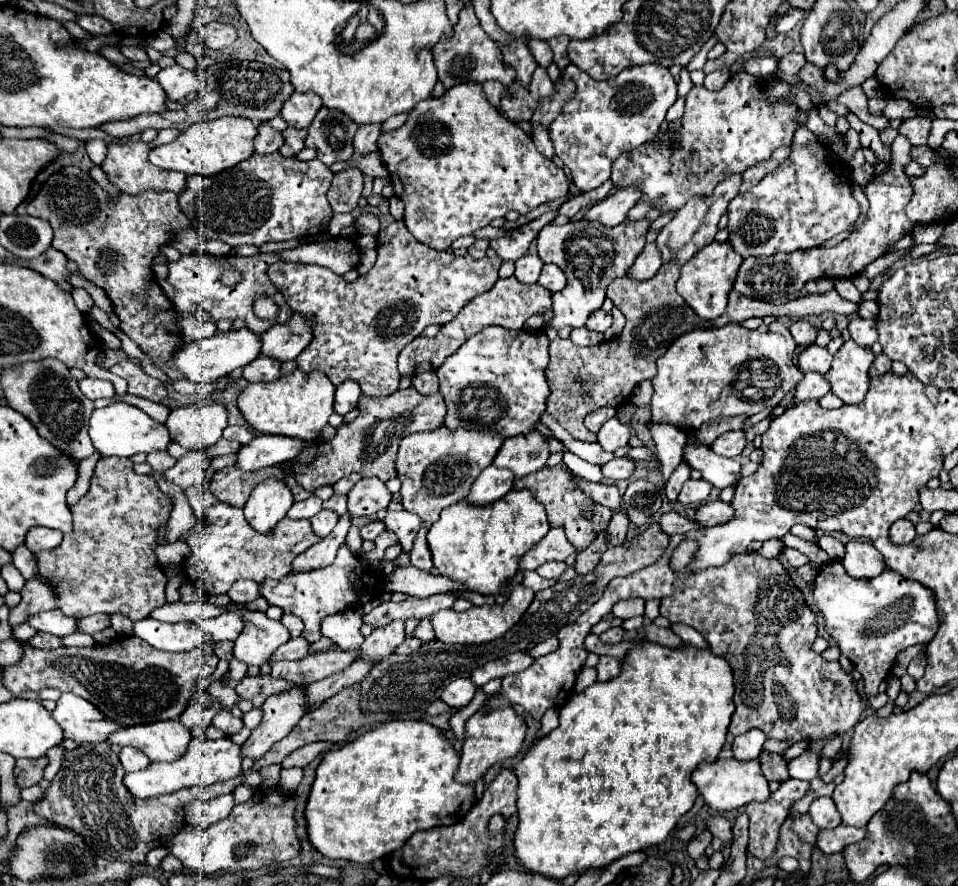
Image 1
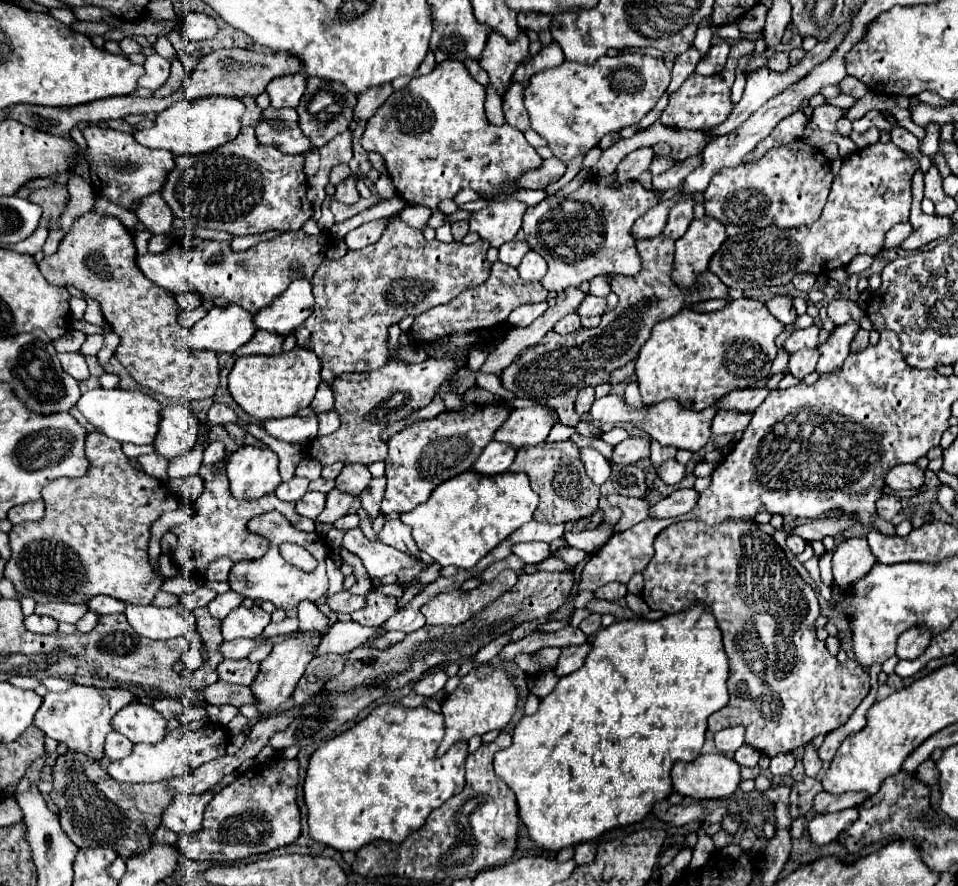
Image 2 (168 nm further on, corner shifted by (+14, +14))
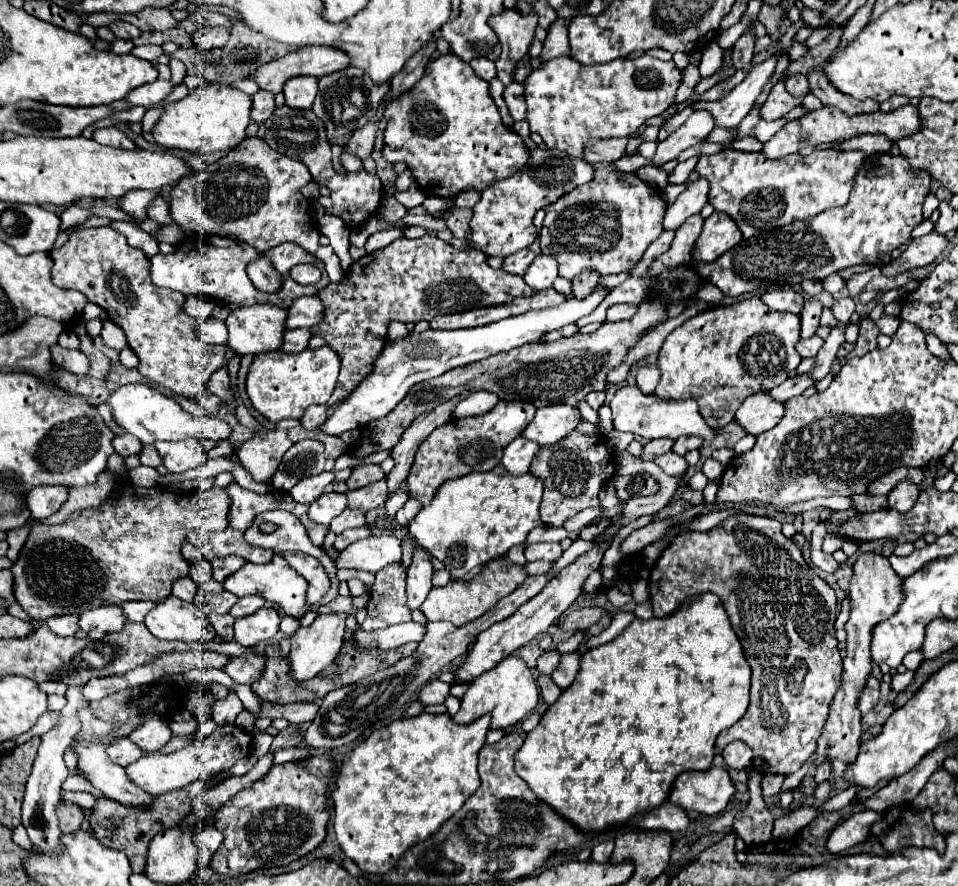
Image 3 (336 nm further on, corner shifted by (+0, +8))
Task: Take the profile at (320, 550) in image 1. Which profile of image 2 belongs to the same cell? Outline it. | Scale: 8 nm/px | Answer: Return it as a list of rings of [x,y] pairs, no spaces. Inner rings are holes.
[[[332,489],[326,495],[326,507],[320,513],[320,517],[316,517],[316,523],[334,523],[336,519],[344,517],[352,505],[354,497],[348,493],[338,493],[338,489]]]

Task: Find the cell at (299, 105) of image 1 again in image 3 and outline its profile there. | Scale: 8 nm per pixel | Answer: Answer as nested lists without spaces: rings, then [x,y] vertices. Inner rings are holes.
[[[300,75],[284,83],[286,105],[294,109],[310,109],[318,93],[318,79],[310,75]]]

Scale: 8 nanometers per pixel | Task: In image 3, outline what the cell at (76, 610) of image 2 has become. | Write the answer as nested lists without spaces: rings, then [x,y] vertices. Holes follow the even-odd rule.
[[[96,607],[92,611],[86,611],[80,615],[80,627],[84,631],[100,629],[102,633],[114,633],[122,631],[122,625],[126,625],[126,615],[122,607]]]

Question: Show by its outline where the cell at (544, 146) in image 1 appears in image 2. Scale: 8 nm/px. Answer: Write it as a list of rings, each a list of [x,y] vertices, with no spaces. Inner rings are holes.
[[[516,81],[510,87],[512,89],[508,89],[506,95],[504,95],[506,123],[520,129],[520,131],[526,131],[530,127],[530,117],[528,117],[528,113],[524,109],[524,89]]]

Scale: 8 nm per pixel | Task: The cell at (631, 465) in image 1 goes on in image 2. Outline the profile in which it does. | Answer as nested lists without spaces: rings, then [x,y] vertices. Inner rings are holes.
[[[628,437],[626,441],[618,443],[612,449],[610,463],[612,465],[630,465],[630,463],[636,463],[638,459],[644,459],[644,457],[650,457],[650,441],[640,439],[640,437]]]

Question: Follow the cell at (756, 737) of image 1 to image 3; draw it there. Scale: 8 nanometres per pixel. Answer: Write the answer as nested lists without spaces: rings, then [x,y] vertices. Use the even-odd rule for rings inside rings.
[[[734,741],[730,743],[724,751],[722,751],[722,757],[726,761],[726,767],[728,769],[746,769],[752,765],[752,751],[746,743],[742,741]]]

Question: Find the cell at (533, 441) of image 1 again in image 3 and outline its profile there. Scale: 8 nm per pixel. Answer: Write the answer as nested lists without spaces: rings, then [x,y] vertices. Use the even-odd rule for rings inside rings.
[[[572,405],[542,407],[536,411],[532,423],[524,429],[524,437],[538,445],[554,445],[564,439],[580,423],[580,411]]]

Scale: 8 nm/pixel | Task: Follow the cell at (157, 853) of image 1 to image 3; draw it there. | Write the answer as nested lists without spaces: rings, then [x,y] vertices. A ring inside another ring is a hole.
[[[212,825],[208,827],[202,827],[198,829],[198,849],[200,849],[200,855],[198,855],[198,865],[200,867],[208,867],[210,865],[210,859],[212,855],[218,851],[218,847],[222,845],[224,841],[224,835]]]

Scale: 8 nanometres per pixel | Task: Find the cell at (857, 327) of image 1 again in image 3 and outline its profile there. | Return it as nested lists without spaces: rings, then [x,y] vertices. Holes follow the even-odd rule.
[[[840,297],[832,303],[832,315],[840,321],[840,323],[848,323],[850,315],[854,313],[854,301],[850,297]]]

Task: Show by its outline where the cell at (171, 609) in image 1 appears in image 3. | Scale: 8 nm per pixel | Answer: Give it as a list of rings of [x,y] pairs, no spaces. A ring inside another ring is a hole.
[[[198,591],[196,597],[194,597],[194,605],[204,613],[204,615],[210,615],[210,613],[218,613],[218,615],[224,615],[224,613],[230,613],[230,607],[234,607],[238,601],[236,595],[232,593],[204,593],[204,591]]]

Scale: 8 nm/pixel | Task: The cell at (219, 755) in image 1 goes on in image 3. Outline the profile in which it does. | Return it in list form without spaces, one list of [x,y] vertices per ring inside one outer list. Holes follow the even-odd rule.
[[[222,725],[222,727],[216,727],[212,735],[204,737],[200,741],[194,741],[180,751],[174,751],[168,755],[162,755],[160,751],[158,753],[146,753],[144,757],[140,757],[132,765],[128,765],[126,773],[138,787],[142,787],[150,795],[158,797],[158,795],[170,793],[174,789],[182,789],[194,781],[210,779],[224,769],[230,769],[238,759],[244,759],[250,755],[250,745],[252,745],[250,733],[242,731],[236,725]]]

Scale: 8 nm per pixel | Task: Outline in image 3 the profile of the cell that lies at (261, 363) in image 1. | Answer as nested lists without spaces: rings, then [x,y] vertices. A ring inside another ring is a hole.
[[[298,329],[298,331],[286,331],[284,333],[284,343],[282,343],[282,351],[284,353],[300,353],[308,347],[312,333],[310,329]]]

